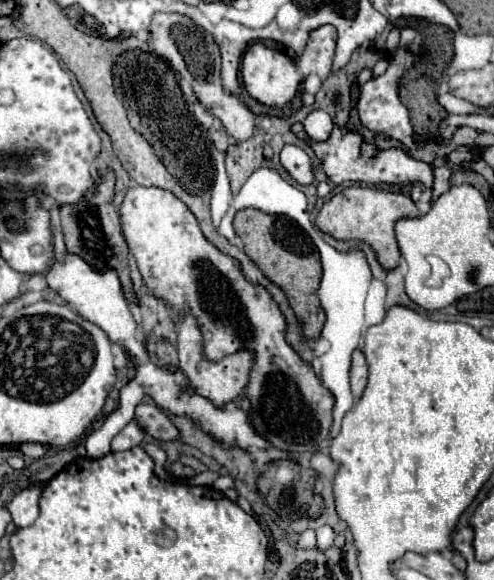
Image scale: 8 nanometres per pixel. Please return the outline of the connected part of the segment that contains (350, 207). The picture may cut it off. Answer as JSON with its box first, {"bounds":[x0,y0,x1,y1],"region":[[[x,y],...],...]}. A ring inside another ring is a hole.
{"bounds":[315,187,421,269],"region":[[[347,187],[323,203],[319,215],[315,217],[315,225],[321,231],[341,241],[359,239],[369,243],[375,249],[379,263],[385,269],[393,269],[399,265],[399,259],[401,259],[401,251],[395,239],[395,223],[403,217],[419,217],[419,215],[421,213],[417,205],[405,193],[381,191],[375,187]]]}

